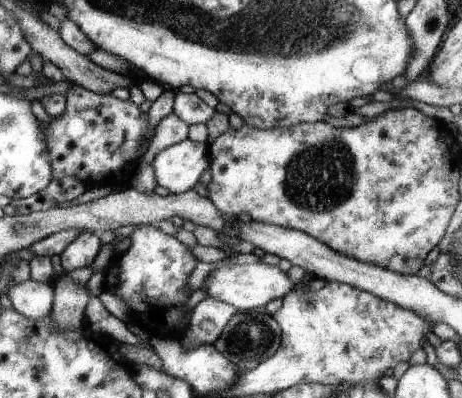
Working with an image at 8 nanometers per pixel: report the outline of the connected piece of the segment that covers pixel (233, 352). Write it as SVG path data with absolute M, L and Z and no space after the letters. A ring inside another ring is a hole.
M263 310L237 311L235 316L227 322L227 326L213 346L220 353L224 353L230 361L233 361L233 364L236 364L241 372L245 372L254 369L270 356L273 356L281 341L282 328L274 316L272 317Z

